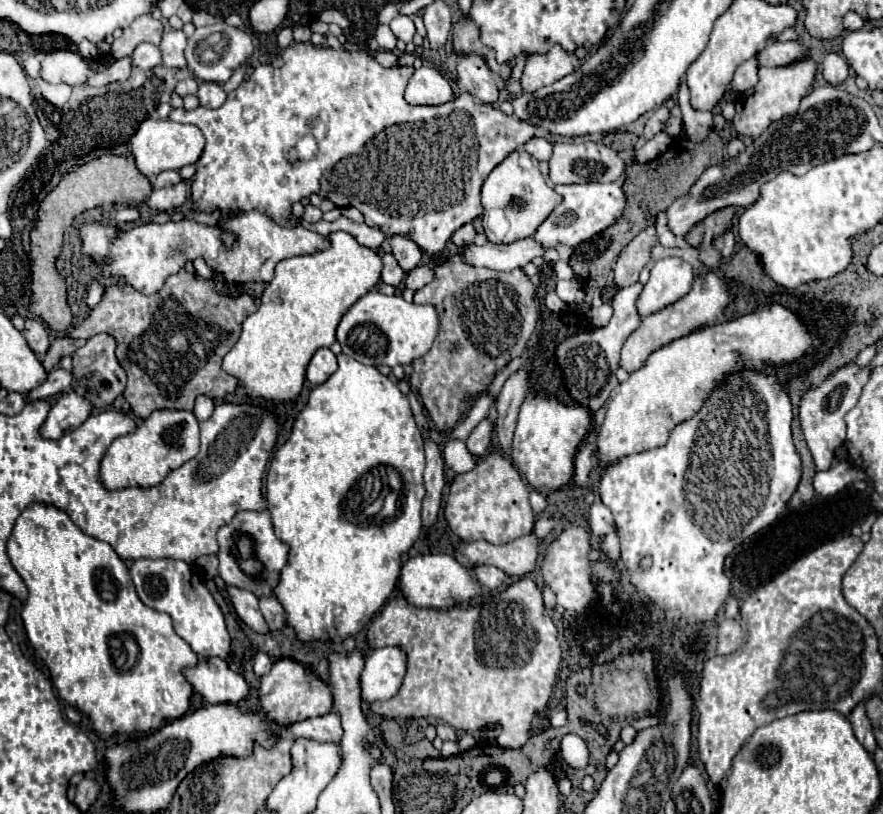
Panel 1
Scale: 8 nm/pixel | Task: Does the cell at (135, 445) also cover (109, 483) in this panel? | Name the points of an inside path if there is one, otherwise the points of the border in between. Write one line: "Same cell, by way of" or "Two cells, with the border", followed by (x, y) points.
Same cell, by way of (132, 465)

